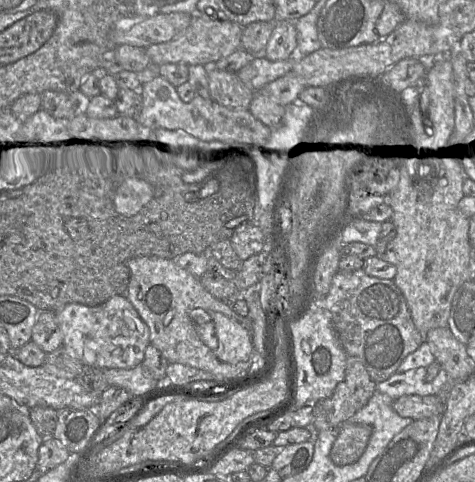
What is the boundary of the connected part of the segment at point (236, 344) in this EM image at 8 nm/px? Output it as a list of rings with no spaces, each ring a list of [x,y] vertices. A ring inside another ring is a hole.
[[[206,312],[206,321],[214,329],[214,345],[208,345],[221,361],[236,364],[251,358],[252,342],[250,332],[237,320],[231,320],[226,315]]]

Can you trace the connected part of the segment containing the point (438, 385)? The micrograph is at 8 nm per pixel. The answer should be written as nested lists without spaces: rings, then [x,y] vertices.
[[[419,367],[403,373],[394,373],[388,379],[376,383],[376,390],[397,399],[406,395],[439,395],[452,384],[442,368],[432,382],[426,382],[426,367]]]

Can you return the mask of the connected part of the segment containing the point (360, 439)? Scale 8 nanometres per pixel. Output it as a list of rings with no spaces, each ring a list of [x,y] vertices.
[[[343,423],[330,451],[331,461],[336,466],[357,462],[367,447],[371,433],[370,425]]]

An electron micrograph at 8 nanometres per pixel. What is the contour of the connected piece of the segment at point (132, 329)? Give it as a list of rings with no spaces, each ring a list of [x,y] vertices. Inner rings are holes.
[[[125,295],[113,296],[98,306],[70,303],[54,312],[64,336],[63,346],[85,367],[130,369],[142,364],[150,332]]]

